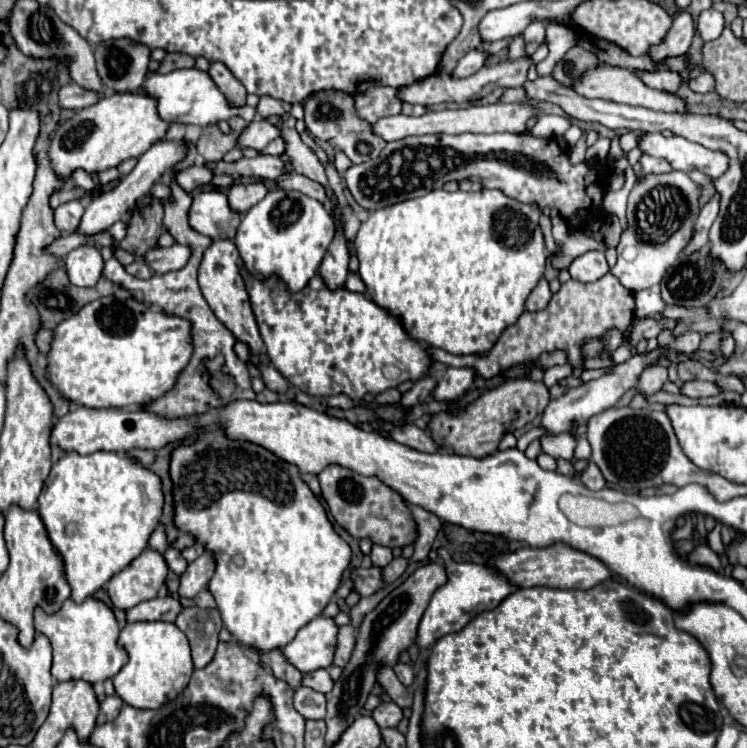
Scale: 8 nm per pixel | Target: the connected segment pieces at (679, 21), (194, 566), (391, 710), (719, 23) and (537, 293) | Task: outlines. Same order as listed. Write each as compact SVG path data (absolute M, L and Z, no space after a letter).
M681 11L675 19L673 19L673 27L669 29L667 37L661 41L661 45L653 47L649 51L649 57L653 59L655 65L659 65L665 57L673 57L673 55L681 55L685 53L695 37L695 23L691 13Z
M201 553L193 563L189 563L187 571L181 575L179 583L179 597L181 599L193 599L199 591L203 591L213 577L215 563L211 553Z
M383 701L383 703L379 703L379 705L373 709L371 717L375 719L375 723L377 723L381 729L387 729L387 727L397 727L397 723L399 723L401 717L403 717L403 713L401 713L401 709L399 709L393 701Z
M715 9L703 11L703 13L699 15L699 19L697 19L697 31L699 31L699 35L701 35L705 41L717 39L717 37L721 35L723 27L725 27L723 15L721 15L719 11L715 11Z
M543 277L543 279L537 283L537 287L531 291L531 295L527 297L527 305L525 305L525 307L527 307L527 311L541 311L541 309L547 307L549 299L551 299L549 281Z

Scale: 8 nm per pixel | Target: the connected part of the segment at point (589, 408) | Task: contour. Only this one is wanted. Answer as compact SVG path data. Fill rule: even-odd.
M657 345L653 351L645 351L645 353L637 353L633 355L631 359L627 359L625 363L621 365L615 365L611 373L595 379L595 381L589 381L589 383L583 383L579 387L573 387L569 391L563 393L563 397L551 401L547 405L547 409L543 411L543 419L541 419L541 425L549 431L549 433L565 433L571 429L573 423L585 423L591 415L599 415L603 413L605 409L609 407L615 407L619 403L619 399L629 391L629 389L635 389L639 379L641 379L641 373L653 365L657 365L657 361L669 357L669 347L661 347Z

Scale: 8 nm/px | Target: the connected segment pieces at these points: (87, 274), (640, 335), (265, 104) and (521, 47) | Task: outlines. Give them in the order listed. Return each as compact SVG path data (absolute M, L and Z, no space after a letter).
M81 245L65 257L69 281L77 287L93 287L103 271L103 257L97 247Z
M633 319L633 323L629 325L629 333L631 333L631 341L629 345L635 347L641 339L653 339L657 337L657 333L661 331L661 327L669 327L673 329L675 327L675 321L673 319L663 319L663 321L653 321L653 319Z
M261 97L259 105L257 105L257 115L267 119L267 117L273 117L273 115L283 115L289 109L291 109L291 105L285 103L285 101L279 101L279 99L273 99L273 97Z
M519 35L509 45L509 59L521 59L523 55L525 55L525 43L523 43L523 37Z

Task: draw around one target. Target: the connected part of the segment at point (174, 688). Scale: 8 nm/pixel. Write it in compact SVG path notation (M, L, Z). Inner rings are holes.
M129 623L119 635L119 647L129 655L127 665L115 675L115 693L135 709L159 709L163 703L175 699L189 683L193 673L191 647L175 623Z

